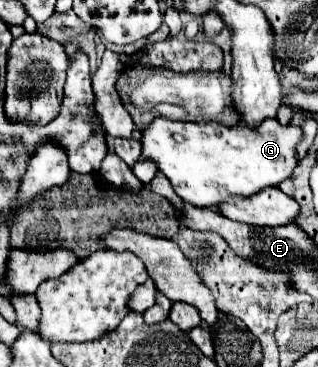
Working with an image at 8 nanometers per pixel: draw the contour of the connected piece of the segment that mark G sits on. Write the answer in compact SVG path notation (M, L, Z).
M157 117L141 129L143 151L137 161L153 161L157 165L157 171L169 179L173 191L187 203L197 207L215 207L233 195L251 197L265 187L277 187L281 181L289 179L297 165L293 147L299 141L301 129L293 125L281 125L277 119L267 119L257 129L249 129L243 123L225 127L219 123L183 123Z

